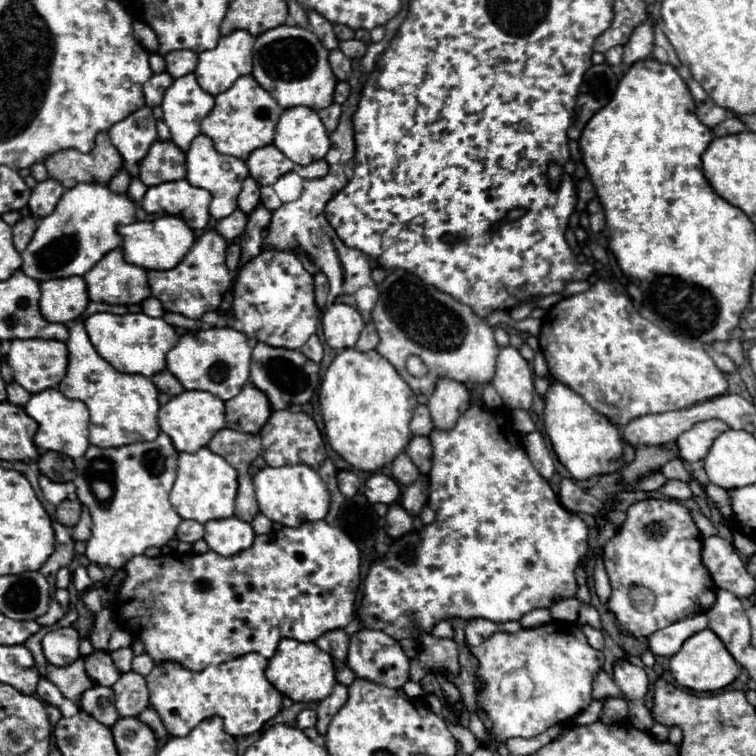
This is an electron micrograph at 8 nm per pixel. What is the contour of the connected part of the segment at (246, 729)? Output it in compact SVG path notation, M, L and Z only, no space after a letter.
M256 652L218 666L208 666L202 672L192 672L178 662L156 664L146 676L150 708L158 712L170 736L186 736L210 716L220 716L224 720L224 730L232 736L258 732L270 718L278 714L278 710L282 710L282 694L266 680L266 666L268 660Z

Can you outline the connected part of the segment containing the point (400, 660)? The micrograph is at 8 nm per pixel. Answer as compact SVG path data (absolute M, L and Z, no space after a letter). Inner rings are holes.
M358 630L350 636L350 648L348 648L348 660L346 664L354 670L356 676L372 680L376 684L386 684L388 688L402 688L402 684L408 682L408 668L410 660L404 654L398 640L390 638L388 634L380 630Z

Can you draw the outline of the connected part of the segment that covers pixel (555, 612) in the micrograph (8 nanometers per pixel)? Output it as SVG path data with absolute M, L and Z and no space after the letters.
M568 598L568 600L560 600L560 602L554 602L550 606L550 616L554 620L562 620L562 622L574 622L576 616L578 616L578 608L580 608L580 602L576 598Z

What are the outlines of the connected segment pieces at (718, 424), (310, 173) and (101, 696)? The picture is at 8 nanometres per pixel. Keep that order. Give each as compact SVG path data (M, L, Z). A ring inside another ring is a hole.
M706 420L694 424L686 434L678 436L678 456L686 462L698 462L708 454L712 442L728 430L728 424L722 420Z
M316 160L314 164L296 166L294 170L300 178L322 178L322 176L328 174L328 162L326 160Z
M100 684L92 686L82 694L80 708L108 728L112 728L114 722L118 720L118 712L114 708L114 692L112 688L106 688Z

